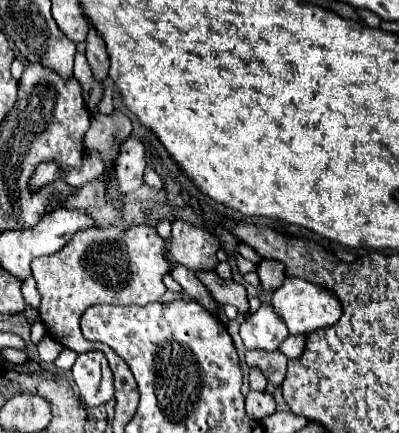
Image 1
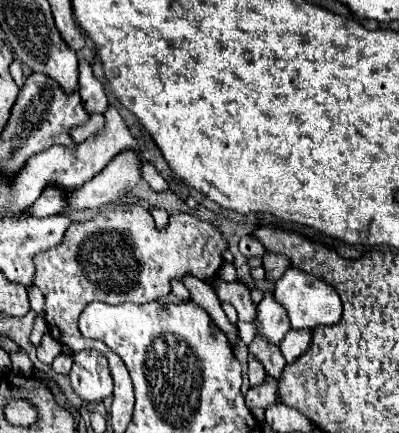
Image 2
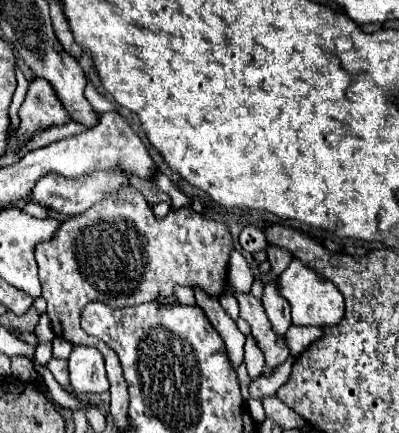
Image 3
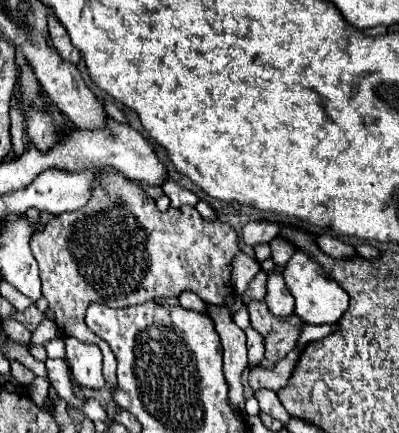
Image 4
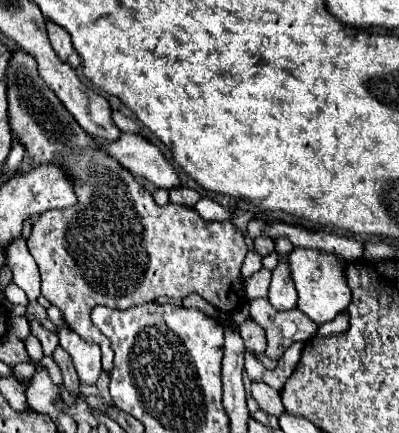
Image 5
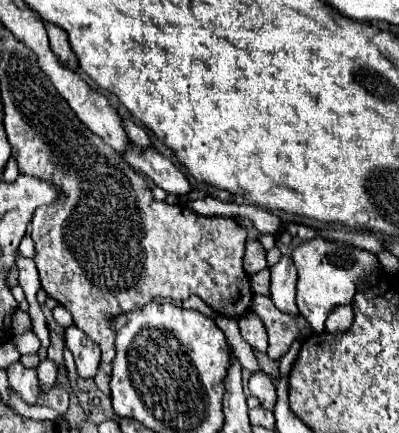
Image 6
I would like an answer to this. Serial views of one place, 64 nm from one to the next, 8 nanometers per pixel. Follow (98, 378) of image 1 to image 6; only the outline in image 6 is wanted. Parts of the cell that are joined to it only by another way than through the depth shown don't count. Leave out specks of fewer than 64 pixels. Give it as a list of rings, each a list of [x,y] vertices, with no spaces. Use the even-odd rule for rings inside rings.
[[[70,326],[64,338],[66,346],[74,354],[76,370],[82,378],[94,378],[98,364],[100,364],[100,348],[94,340],[90,340],[78,326]]]

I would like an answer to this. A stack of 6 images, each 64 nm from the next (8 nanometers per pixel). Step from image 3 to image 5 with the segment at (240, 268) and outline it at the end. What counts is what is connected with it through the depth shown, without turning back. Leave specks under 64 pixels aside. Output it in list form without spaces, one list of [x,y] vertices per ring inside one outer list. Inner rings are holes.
[[[248,252],[242,264],[242,276],[244,280],[248,280],[254,272],[258,272],[262,268],[262,256],[258,252]]]

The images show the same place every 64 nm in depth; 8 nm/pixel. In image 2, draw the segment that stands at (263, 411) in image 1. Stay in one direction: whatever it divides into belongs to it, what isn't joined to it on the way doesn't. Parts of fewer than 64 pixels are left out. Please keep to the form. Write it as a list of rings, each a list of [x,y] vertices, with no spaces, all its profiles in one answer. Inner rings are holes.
[[[268,378],[268,380],[264,380],[262,384],[252,386],[252,388],[248,390],[248,394],[246,394],[246,404],[248,404],[250,408],[256,408],[256,406],[266,408],[268,404],[274,404],[274,402],[276,402],[276,390],[278,390],[278,380]]]

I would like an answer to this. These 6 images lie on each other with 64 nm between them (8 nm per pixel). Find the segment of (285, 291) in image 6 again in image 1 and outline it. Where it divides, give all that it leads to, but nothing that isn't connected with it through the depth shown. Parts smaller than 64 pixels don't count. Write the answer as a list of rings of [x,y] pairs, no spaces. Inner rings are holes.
[[[264,302],[250,318],[240,324],[239,333],[246,348],[278,350],[278,346],[288,336],[288,328],[284,320],[274,312],[272,304]]]

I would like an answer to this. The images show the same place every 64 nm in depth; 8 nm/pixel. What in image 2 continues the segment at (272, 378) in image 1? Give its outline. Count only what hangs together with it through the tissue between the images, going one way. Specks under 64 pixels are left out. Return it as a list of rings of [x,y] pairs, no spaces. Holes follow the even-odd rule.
[[[256,336],[256,338],[252,340],[252,344],[248,346],[248,350],[250,350],[250,354],[254,354],[254,356],[264,364],[266,374],[268,374],[270,378],[280,378],[280,376],[282,376],[282,370],[284,370],[284,366],[286,366],[286,360],[284,360],[284,356],[282,356],[282,352],[280,352],[280,346],[270,344],[270,342],[268,342],[266,338],[262,338],[262,336]]]

